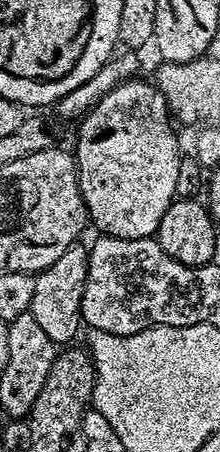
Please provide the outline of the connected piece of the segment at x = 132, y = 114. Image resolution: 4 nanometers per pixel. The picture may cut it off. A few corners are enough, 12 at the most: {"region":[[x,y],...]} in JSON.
{"region":[[158,86],[86,110],[78,182],[99,234],[154,237],[178,137]]}

